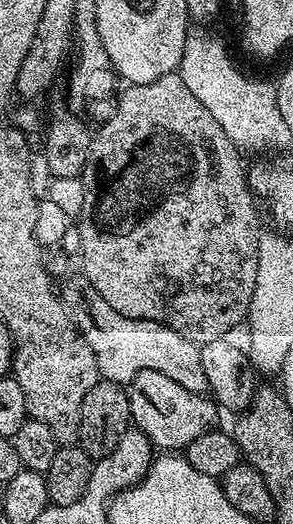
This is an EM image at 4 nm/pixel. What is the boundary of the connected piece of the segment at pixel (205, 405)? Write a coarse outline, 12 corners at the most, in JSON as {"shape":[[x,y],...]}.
{"shape":[[143,371],[127,388],[132,423],[180,453],[213,430],[211,398]]}

